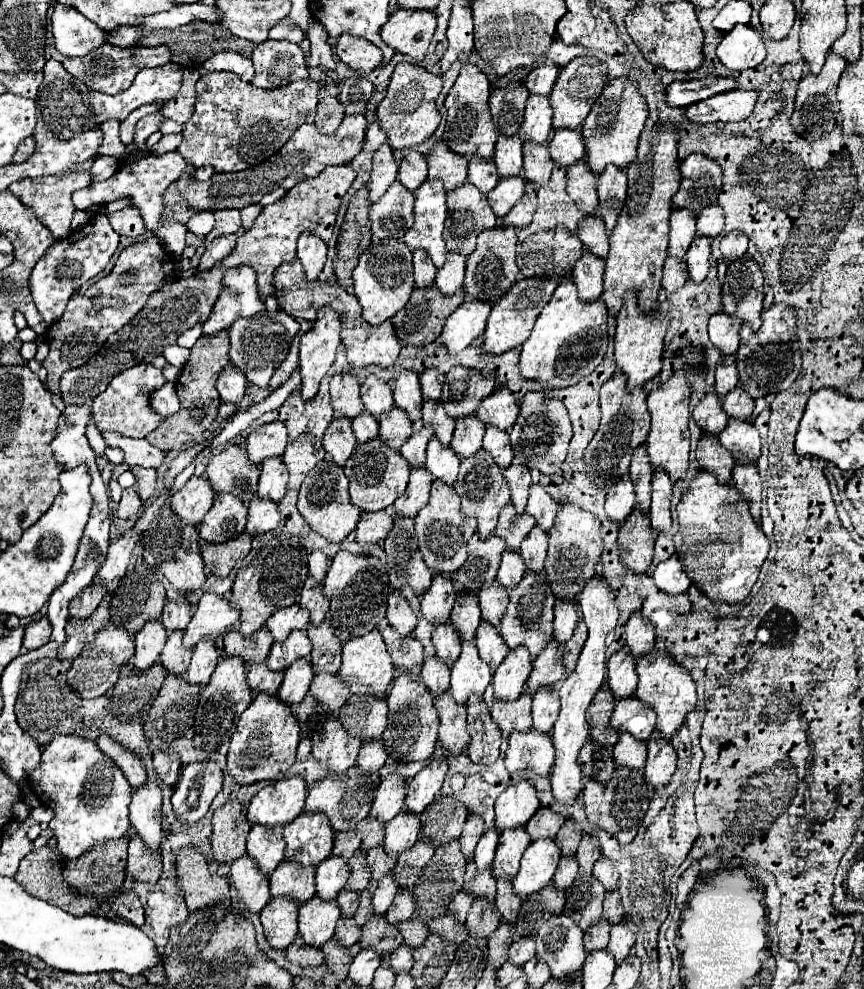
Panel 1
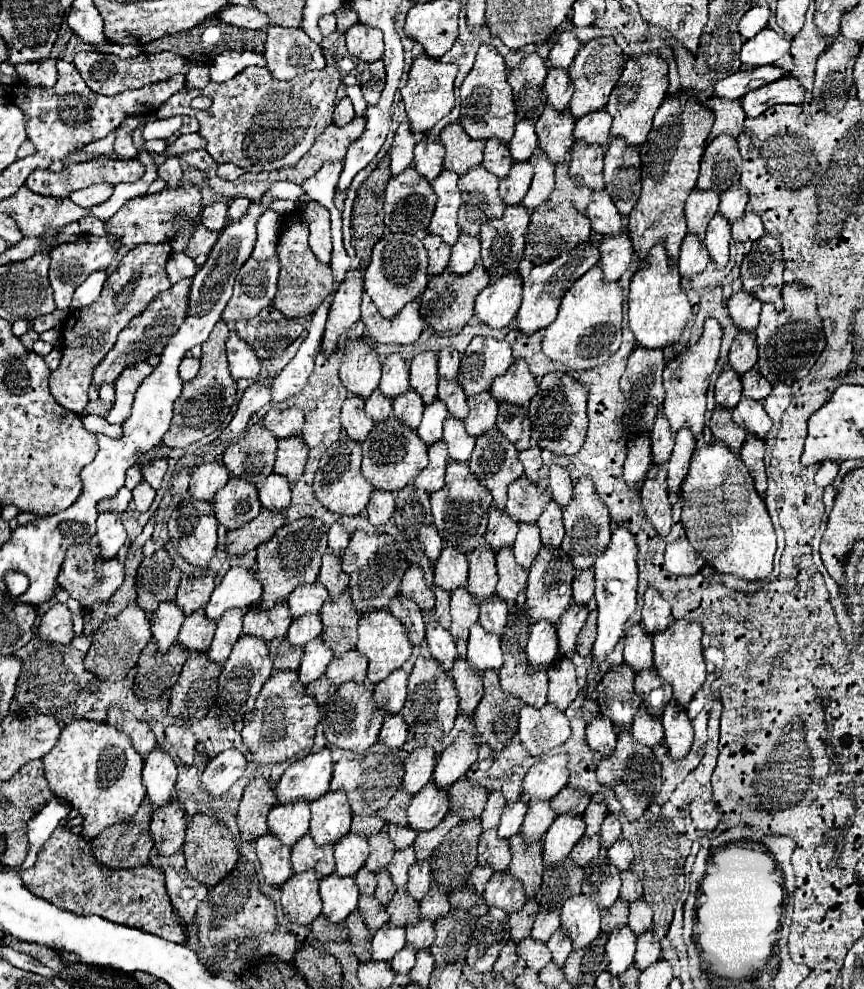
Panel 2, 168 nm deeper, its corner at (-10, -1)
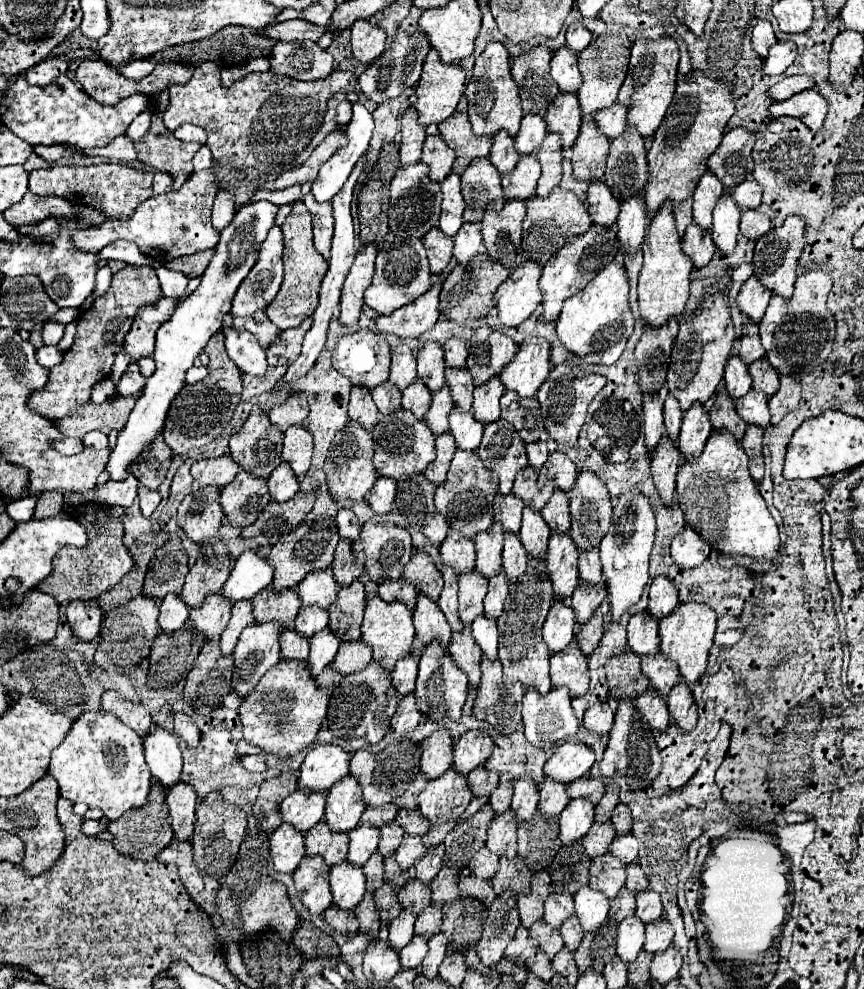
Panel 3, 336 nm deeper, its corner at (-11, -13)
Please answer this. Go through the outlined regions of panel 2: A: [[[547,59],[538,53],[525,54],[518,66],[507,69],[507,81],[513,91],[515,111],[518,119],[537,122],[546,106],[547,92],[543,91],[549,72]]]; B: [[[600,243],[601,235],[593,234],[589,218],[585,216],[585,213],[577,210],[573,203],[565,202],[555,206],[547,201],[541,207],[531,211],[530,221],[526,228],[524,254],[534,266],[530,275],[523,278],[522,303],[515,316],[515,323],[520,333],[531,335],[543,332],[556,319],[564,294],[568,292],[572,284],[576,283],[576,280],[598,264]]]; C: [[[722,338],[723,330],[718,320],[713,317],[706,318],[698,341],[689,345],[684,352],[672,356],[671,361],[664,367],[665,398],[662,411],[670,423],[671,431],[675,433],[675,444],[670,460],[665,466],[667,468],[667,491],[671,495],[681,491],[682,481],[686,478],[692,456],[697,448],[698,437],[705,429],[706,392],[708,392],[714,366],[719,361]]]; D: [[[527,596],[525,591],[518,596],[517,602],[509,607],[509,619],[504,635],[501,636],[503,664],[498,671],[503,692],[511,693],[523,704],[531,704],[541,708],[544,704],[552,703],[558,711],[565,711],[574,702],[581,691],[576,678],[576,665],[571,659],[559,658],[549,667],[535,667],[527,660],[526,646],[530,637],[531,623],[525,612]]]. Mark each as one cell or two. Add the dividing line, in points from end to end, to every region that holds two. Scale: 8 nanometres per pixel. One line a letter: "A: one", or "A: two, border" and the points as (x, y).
A: one
B: two, border (592, 234), (574, 247), (562, 251), (553, 259), (534, 265)
C: two, border (674, 432), (686, 425), (697, 438)
D: two, border (547, 667), (548, 685), (547, 702)

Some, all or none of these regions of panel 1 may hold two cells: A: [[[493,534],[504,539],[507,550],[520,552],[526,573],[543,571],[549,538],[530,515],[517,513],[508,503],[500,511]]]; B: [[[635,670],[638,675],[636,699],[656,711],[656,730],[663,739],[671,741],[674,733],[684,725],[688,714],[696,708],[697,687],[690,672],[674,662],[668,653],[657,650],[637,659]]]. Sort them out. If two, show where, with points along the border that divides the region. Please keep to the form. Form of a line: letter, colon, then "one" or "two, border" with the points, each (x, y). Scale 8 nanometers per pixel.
A: two, border (534, 525), (518, 547), (519, 550)
B: one

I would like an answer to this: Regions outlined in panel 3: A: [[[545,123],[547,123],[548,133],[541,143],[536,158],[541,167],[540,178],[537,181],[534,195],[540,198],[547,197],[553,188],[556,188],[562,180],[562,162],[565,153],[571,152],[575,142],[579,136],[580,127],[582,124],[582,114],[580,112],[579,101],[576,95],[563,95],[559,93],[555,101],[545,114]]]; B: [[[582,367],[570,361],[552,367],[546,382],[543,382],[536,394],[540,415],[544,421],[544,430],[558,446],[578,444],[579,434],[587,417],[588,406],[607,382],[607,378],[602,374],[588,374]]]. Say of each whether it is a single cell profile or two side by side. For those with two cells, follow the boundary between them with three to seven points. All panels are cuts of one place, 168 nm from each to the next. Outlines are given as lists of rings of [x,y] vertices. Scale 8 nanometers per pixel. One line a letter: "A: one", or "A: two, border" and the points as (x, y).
A: two, border (548, 133), (553, 134), (559, 140), (559, 146), (565, 152)
B: one

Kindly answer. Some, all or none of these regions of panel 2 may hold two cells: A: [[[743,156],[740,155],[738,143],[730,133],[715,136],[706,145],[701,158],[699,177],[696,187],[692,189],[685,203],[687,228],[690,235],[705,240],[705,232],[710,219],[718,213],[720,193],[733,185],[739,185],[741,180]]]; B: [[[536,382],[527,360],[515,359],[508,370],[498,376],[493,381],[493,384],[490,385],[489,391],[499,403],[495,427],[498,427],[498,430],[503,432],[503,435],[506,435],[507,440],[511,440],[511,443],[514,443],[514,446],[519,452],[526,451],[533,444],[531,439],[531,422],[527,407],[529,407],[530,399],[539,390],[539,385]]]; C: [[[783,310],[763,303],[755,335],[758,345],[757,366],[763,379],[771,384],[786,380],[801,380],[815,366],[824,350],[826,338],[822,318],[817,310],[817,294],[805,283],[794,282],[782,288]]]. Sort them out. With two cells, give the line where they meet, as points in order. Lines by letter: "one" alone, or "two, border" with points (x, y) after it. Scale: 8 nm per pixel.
A: two, border (696, 187), (703, 190), (716, 190), (719, 193)
B: two, border (499, 403), (504, 401), (526, 407)
C: one

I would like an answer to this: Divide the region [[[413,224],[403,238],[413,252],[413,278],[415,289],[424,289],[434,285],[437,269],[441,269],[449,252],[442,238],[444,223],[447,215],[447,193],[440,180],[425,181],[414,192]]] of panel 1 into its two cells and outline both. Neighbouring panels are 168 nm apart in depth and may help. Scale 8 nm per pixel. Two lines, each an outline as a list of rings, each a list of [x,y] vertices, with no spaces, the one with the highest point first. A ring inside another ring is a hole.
[[[440,180],[425,181],[414,192],[413,224],[403,243],[414,251],[425,251],[437,269],[441,269],[449,252],[442,238],[447,215],[447,193]]]
[[[425,251],[413,252],[413,278],[415,289],[424,289],[434,285],[437,267],[434,266]]]

